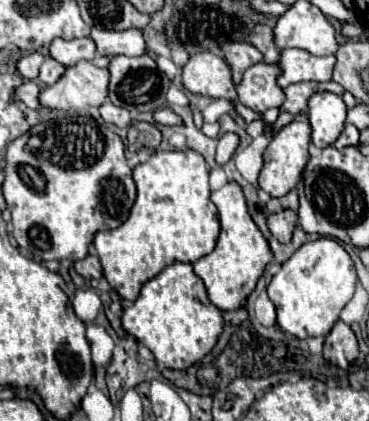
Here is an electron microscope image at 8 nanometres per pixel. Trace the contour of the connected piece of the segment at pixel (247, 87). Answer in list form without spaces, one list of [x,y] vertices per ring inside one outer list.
[[[256,63],[246,69],[242,83],[236,87],[240,103],[258,113],[264,113],[270,107],[280,107],[284,101],[284,91],[278,85],[280,73],[278,65],[266,63]]]

